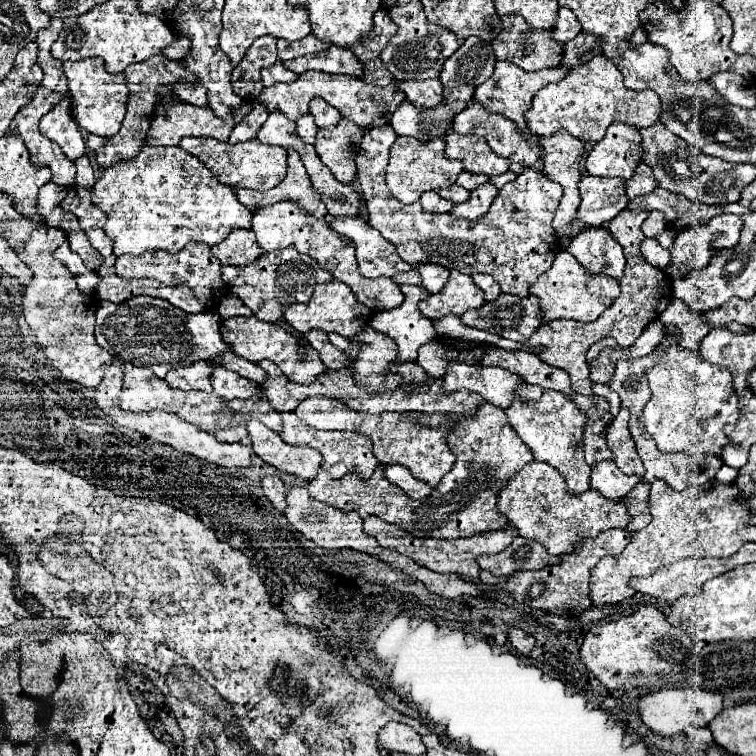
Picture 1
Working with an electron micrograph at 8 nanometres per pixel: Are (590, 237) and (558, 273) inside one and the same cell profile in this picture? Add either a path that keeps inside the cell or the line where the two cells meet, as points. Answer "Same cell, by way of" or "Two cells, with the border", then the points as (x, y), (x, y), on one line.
Two cells, with the border (567, 249), (585, 267), (585, 270), (590, 272), (590, 275), (603, 273), (620, 281)

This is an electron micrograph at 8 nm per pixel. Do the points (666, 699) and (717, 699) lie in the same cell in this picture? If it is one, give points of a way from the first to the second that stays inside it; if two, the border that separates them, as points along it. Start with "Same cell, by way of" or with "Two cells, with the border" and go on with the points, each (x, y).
Same cell, by way of (692, 705)

